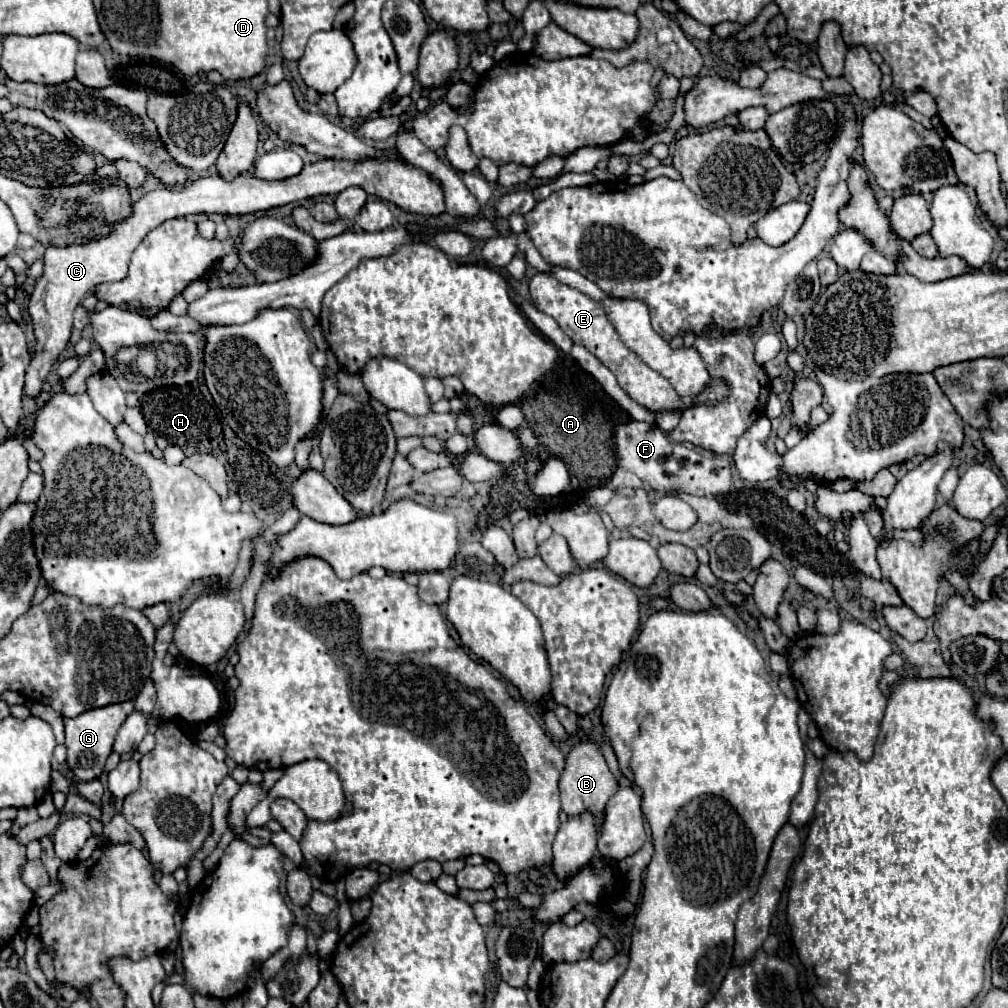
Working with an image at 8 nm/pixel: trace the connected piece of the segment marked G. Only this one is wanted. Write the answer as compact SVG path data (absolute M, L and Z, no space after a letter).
M124 701L124 703L84 711L82 715L78 715L74 719L64 717L64 727L66 727L66 743L64 745L68 749L66 763L68 763L70 771L78 777L78 781L92 781L92 779L98 779L102 775L104 763L106 763L108 755L112 753L116 733L120 729L120 725L124 723L124 719L132 711L134 711L134 703Z

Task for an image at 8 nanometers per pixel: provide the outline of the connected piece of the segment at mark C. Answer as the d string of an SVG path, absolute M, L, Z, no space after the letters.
M318 159L314 163L306 163L300 175L278 179L278 181L262 181L252 173L238 175L232 181L220 179L220 175L196 179L182 187L162 187L146 193L132 205L132 213L128 219L110 225L110 233L104 237L86 239L84 243L74 243L66 247L50 245L44 255L44 275L38 279L36 289L28 303L28 313L34 325L36 353L32 355L32 363L26 373L26 395L38 395L42 391L44 379L58 355L66 349L72 333L72 313L78 303L86 297L96 283L110 283L126 279L128 263L132 251L140 245L140 241L158 225L168 219L178 219L194 213L220 213L220 215L246 215L258 213L272 207L296 203L302 199L318 197L318 195L338 195L344 189L358 185L368 195L376 195L378 199L396 203L400 209L418 213L418 215L440 215L444 213L444 195L440 185L420 167L406 163L404 159L362 159L362 161L338 161L338 159Z

